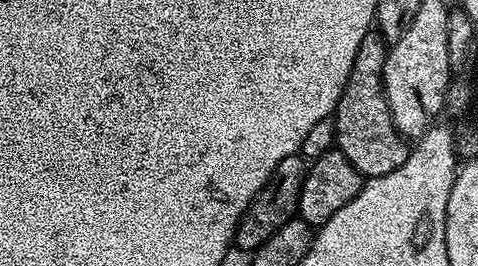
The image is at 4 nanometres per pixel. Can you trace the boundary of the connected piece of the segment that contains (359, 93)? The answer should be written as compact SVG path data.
M376 30L364 34L360 50L356 50L356 59L352 61L352 74L348 74L344 94L340 94L338 108L333 114L337 151L342 152L364 178L392 174L392 170L404 166L411 149L398 133L386 101L386 89L382 86L387 51L386 41Z

